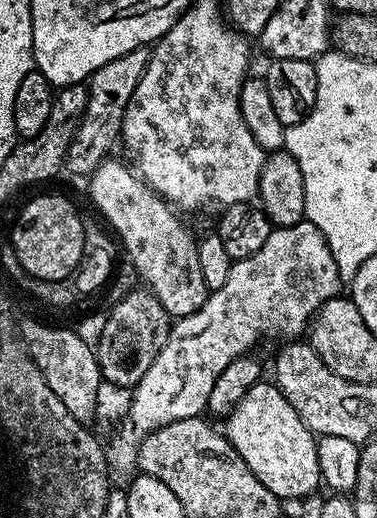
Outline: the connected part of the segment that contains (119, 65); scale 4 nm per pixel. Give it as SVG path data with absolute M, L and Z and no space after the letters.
M148 47L136 48L111 62L107 62L107 66L95 70L89 77L87 81L89 97L85 107L85 117L81 120L81 125L75 130L75 138L69 144L69 149L65 155L64 167L66 169L70 168L75 175L82 176L82 178L88 177L112 153L109 151L112 150L113 143L118 143L121 134L121 123L125 117L127 106L135 94L135 86L139 86L139 78L143 78L143 74L149 65L149 54L150 49Z

